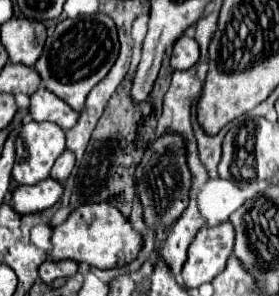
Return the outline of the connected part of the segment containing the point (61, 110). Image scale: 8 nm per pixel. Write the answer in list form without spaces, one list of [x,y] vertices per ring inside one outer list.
[[[40,87],[30,99],[30,113],[34,121],[50,121],[62,129],[70,129],[78,121],[78,113],[44,87]]]

